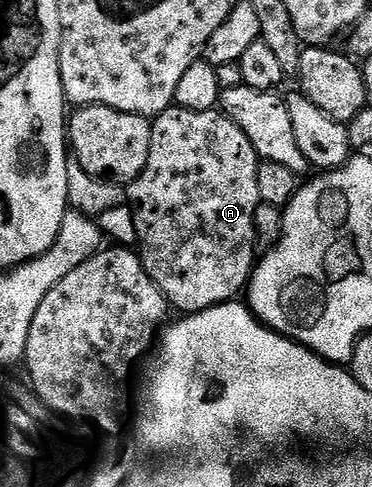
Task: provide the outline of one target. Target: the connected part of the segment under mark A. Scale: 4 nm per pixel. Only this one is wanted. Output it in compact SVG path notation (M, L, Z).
M172 106L154 117L149 162L138 178L126 185L125 196L136 223L137 255L145 274L179 314L204 312L234 301L235 295L248 287L257 263L255 215L261 203L257 190L260 163L245 130L222 111L194 112Z

